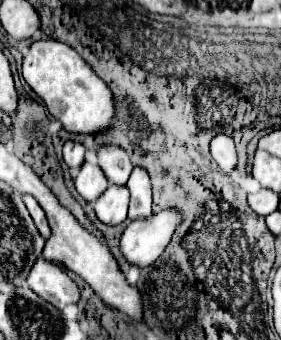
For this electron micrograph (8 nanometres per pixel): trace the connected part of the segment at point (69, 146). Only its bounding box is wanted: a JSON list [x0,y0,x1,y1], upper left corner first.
[64,141,84,175]

